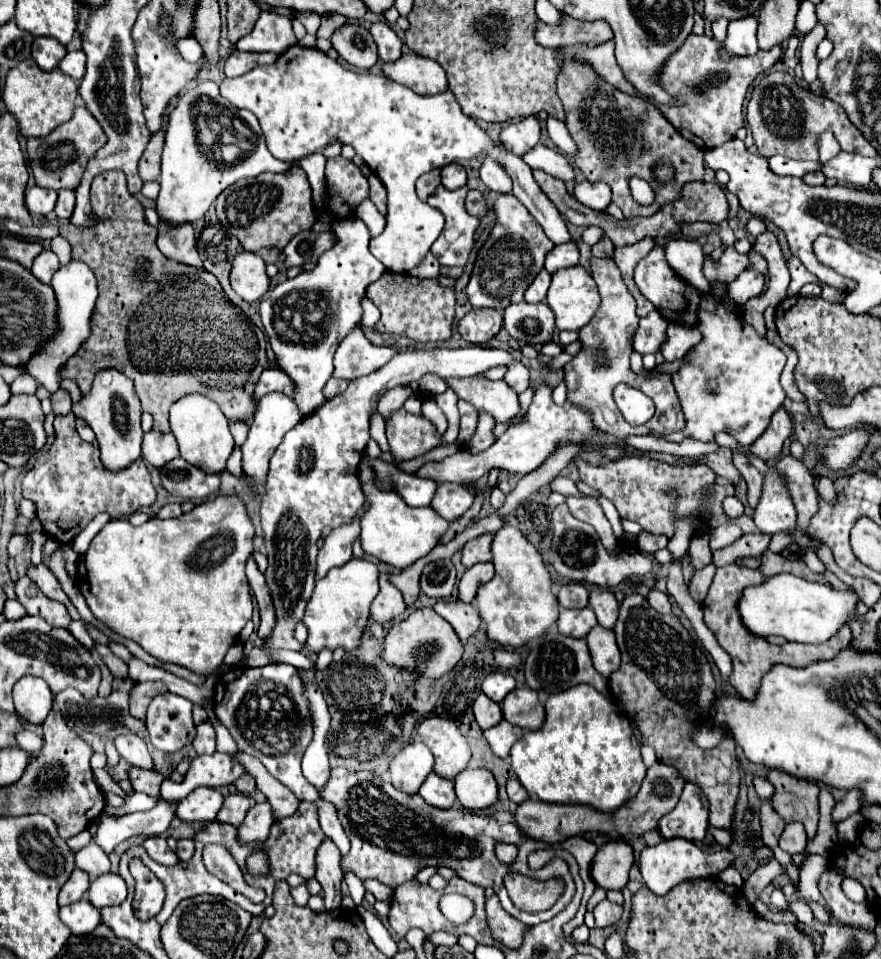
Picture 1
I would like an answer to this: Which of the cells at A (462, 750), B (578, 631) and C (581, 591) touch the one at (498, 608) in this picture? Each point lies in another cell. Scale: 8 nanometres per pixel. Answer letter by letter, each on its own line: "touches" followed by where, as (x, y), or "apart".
A: apart
B: touches (558, 616)
C: touches (557, 600)

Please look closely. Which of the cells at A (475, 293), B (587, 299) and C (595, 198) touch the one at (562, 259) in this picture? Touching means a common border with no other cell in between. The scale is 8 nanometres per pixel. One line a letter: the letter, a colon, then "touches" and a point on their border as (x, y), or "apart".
A: touches (546, 255)
B: touches (565, 268)
C: apart

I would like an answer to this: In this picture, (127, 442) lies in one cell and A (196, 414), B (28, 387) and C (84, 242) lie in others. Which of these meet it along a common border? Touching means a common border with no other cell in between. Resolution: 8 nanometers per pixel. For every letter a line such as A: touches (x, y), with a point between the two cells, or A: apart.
A: apart
B: apart
C: touches (126, 376)

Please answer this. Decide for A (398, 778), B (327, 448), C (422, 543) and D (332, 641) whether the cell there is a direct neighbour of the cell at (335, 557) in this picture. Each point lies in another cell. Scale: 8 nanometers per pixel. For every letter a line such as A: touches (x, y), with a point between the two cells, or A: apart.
A: apart
B: touches (352, 517)
C: touches (362, 515)
D: touches (333, 568)

